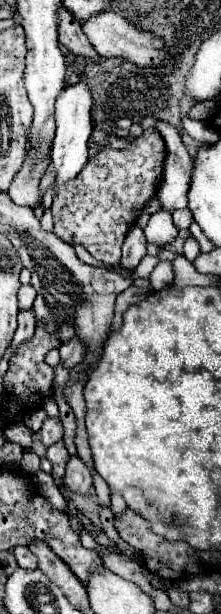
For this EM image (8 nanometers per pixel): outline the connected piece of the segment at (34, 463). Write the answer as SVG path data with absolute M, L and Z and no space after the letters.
M26 450L26 452L22 454L22 464L20 464L20 468L22 468L24 472L28 472L28 474L36 474L36 472L40 470L40 458L38 458L32 450Z

